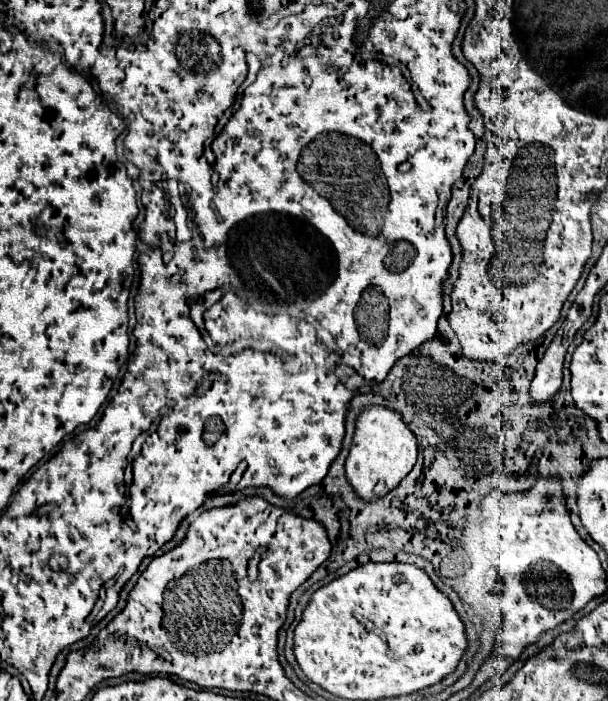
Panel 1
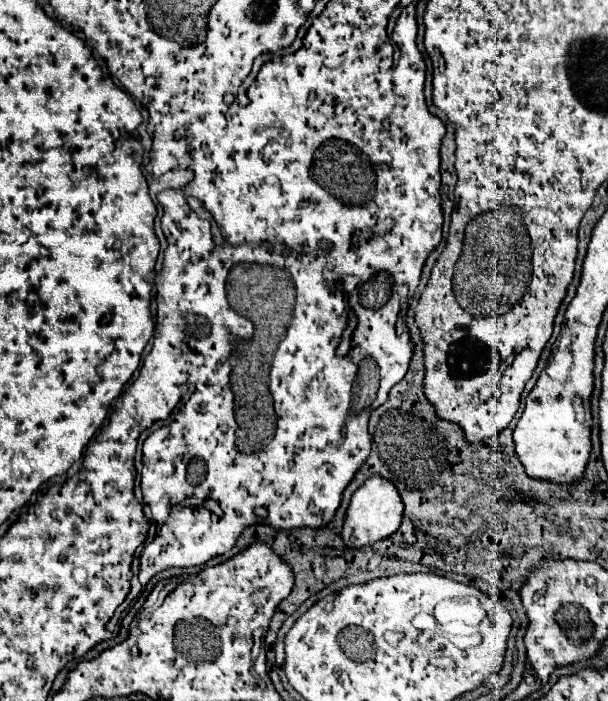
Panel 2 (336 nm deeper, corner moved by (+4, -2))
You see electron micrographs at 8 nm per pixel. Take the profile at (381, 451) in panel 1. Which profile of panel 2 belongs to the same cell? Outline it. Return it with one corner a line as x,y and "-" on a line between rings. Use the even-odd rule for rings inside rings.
380,476
368,478
354,492
350,508
346,512
346,520
344,520
344,528
342,528
344,544
352,550
362,550
362,548
370,548
378,540
392,536
400,528
402,510
404,510
404,506
402,506
402,500
398,496
398,490
388,480
384,480

